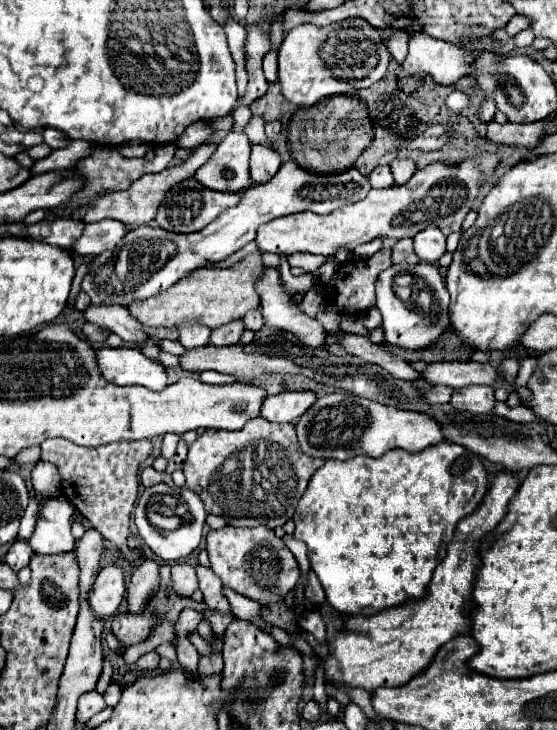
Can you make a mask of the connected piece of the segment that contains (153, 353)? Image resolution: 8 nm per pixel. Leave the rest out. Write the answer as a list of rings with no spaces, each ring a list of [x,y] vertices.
[[[89,305],[83,313],[87,323],[109,327],[113,333],[117,333],[125,343],[137,345],[143,355],[147,355],[153,361],[159,361],[159,347],[149,339],[149,335],[143,331],[143,325],[139,321],[133,321],[131,313],[121,305]]]

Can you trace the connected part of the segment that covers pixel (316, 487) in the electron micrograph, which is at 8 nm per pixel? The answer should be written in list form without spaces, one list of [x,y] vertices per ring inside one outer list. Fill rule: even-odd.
[[[441,441],[439,445],[431,445],[431,447],[427,447],[419,453],[409,453],[409,451],[403,451],[403,449],[391,449],[379,459],[373,459],[373,457],[367,457],[367,455],[357,455],[357,457],[347,459],[347,461],[327,459],[325,465],[315,471],[315,475],[309,481],[307,491],[299,499],[299,505],[297,505],[297,511],[295,511],[295,517],[293,517],[293,521],[295,521],[295,539],[307,543],[307,551],[309,551],[307,555],[309,555],[309,561],[311,561],[311,569],[317,573],[329,603],[339,613],[345,613],[345,615],[373,615],[373,613],[379,613],[379,611],[385,611],[385,609],[391,609],[391,607],[397,607],[397,605],[405,605],[411,599],[419,599],[419,597],[423,597],[423,593],[427,593],[433,571],[435,571],[437,563],[443,561],[447,545],[451,543],[451,537],[455,533],[455,525],[479,507],[485,491],[487,491],[487,471],[483,467],[479,455],[471,453],[469,449],[463,449],[463,445],[455,445],[455,443],[449,443],[449,441]]]

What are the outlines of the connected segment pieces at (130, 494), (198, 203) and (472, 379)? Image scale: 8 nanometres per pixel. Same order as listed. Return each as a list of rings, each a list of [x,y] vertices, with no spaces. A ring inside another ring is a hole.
[[[51,439],[43,441],[41,459],[53,463],[61,475],[63,495],[71,501],[71,505],[97,529],[105,539],[113,541],[123,553],[125,560],[132,566],[136,565],[144,556],[143,549],[127,546],[129,525],[131,525],[131,511],[137,501],[137,487],[139,487],[139,465],[151,455],[153,443],[143,441],[121,441],[119,445],[103,445],[97,449],[87,449],[73,445],[71,441]]]
[[[193,177],[189,181],[181,181],[179,185],[175,185],[175,189],[171,189],[167,193],[167,197],[163,199],[163,205],[159,205],[157,215],[155,215],[155,223],[161,229],[167,229],[171,233],[195,233],[203,227],[207,227],[221,211],[235,207],[235,203],[239,203],[239,197],[243,193],[219,193],[219,191],[211,191],[203,185],[199,185],[199,181],[195,181]]]
[[[429,363],[425,371],[421,371],[419,379],[427,385],[453,385],[453,387],[467,387],[467,385],[493,385],[499,373],[489,363]]]

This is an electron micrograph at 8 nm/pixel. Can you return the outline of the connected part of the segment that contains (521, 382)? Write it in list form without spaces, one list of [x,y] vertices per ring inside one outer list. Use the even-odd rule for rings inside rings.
[[[527,357],[520,365],[518,375],[515,381],[517,388],[527,386],[527,383],[537,366],[537,359],[535,357]]]

